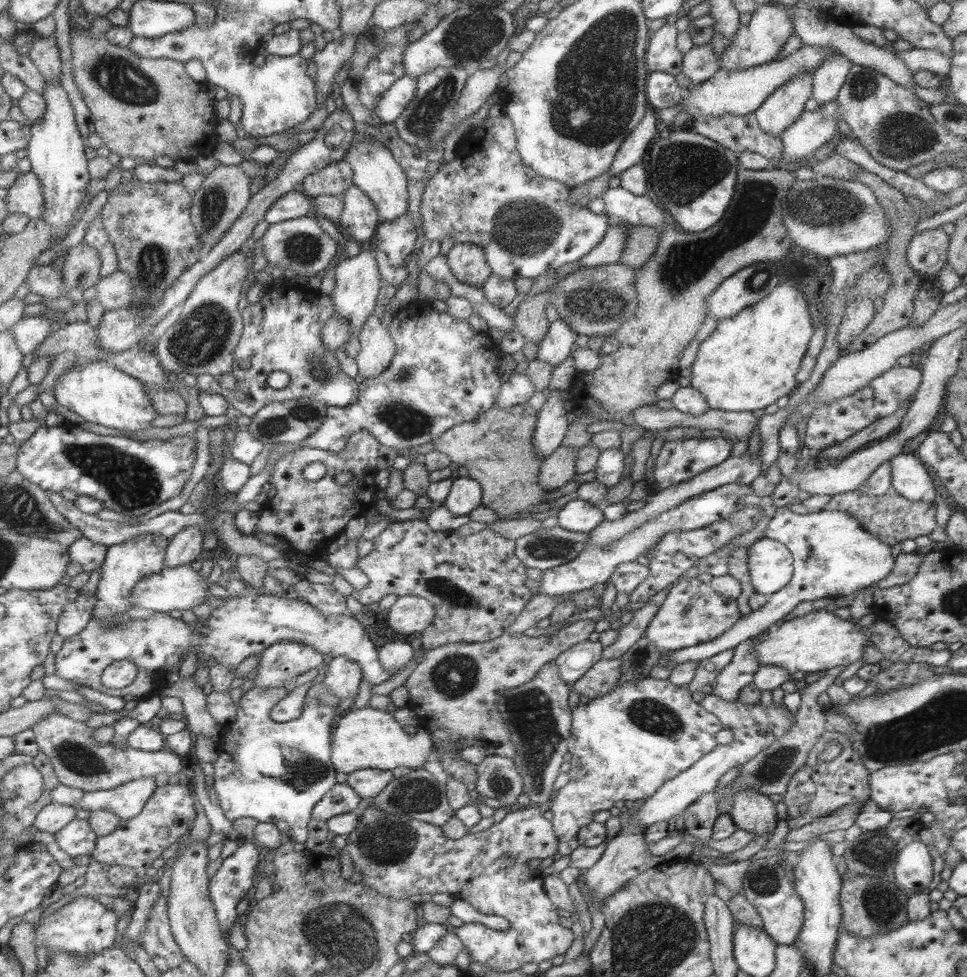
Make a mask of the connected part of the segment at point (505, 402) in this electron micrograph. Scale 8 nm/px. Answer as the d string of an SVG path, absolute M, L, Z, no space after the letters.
M525 371L512 373L506 382L500 384L500 391L493 406L509 408L527 403L528 398L535 391L536 388Z

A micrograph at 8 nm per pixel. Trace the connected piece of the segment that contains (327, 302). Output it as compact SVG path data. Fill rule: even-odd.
M285 279L277 288L269 286L259 302L247 304L247 307L241 312L243 331L233 350L233 363L230 370L230 373L236 378L236 387L228 391L219 386L216 377L199 375L195 377L194 393L203 391L221 395L228 405L239 411L242 421L253 419L255 413L269 402L309 397L326 407L345 407L353 404L359 396L359 384L341 371L339 362L335 358L336 350L325 350L325 346L321 342L321 329L332 315L331 295L326 296L317 291L310 291L307 286L289 282L289 279ZM243 361L250 364L249 369L245 371L239 369L239 363ZM273 370L282 370L288 374L289 383L286 387L273 389L267 385L265 379L267 374Z

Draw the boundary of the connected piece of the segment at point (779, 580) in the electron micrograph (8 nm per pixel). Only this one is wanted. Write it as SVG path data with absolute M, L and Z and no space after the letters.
M772 538L756 539L747 548L749 580L755 593L772 595L789 582L792 555L782 542Z

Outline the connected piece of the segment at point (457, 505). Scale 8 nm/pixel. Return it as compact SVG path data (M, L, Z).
M453 476L450 491L442 504L451 515L468 515L473 508L480 506L482 490L480 484L471 477Z

